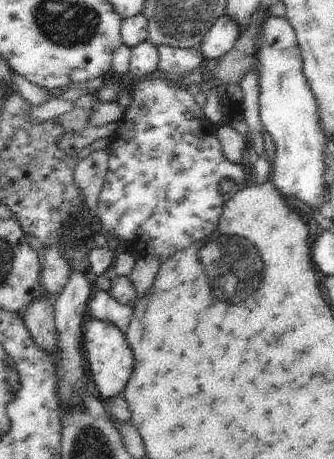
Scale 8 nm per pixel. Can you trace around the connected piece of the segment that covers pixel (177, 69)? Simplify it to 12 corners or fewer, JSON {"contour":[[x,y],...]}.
{"contour":[[161,44],[160,69],[177,78],[202,76],[206,55],[200,47]]}

